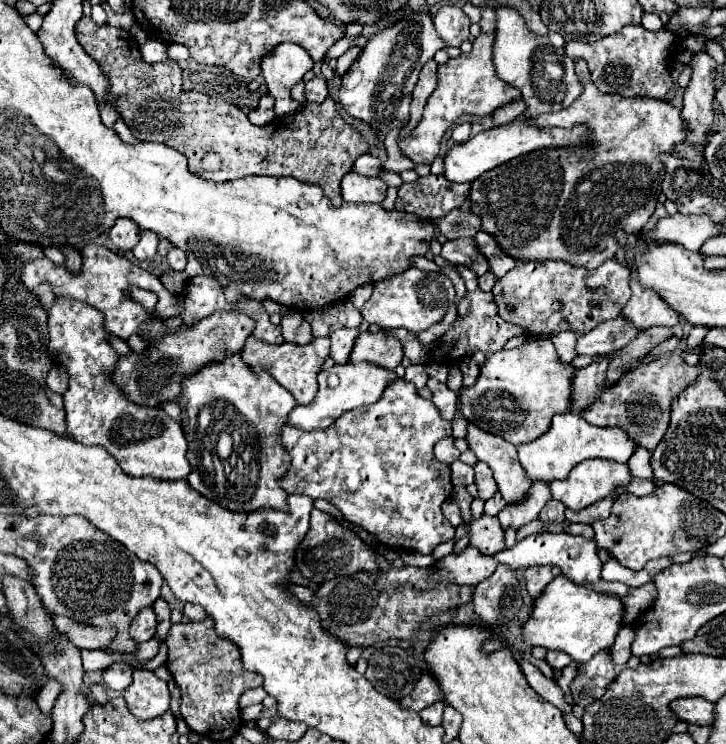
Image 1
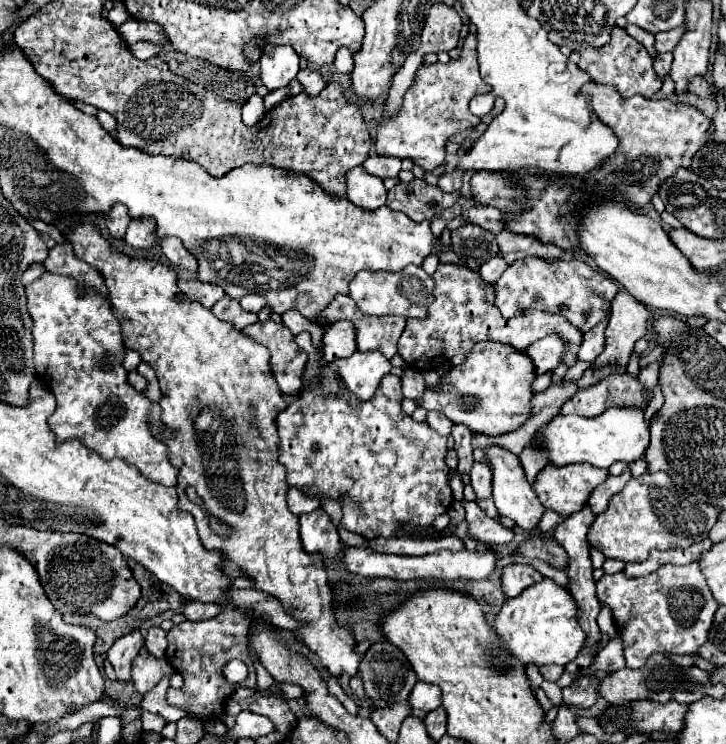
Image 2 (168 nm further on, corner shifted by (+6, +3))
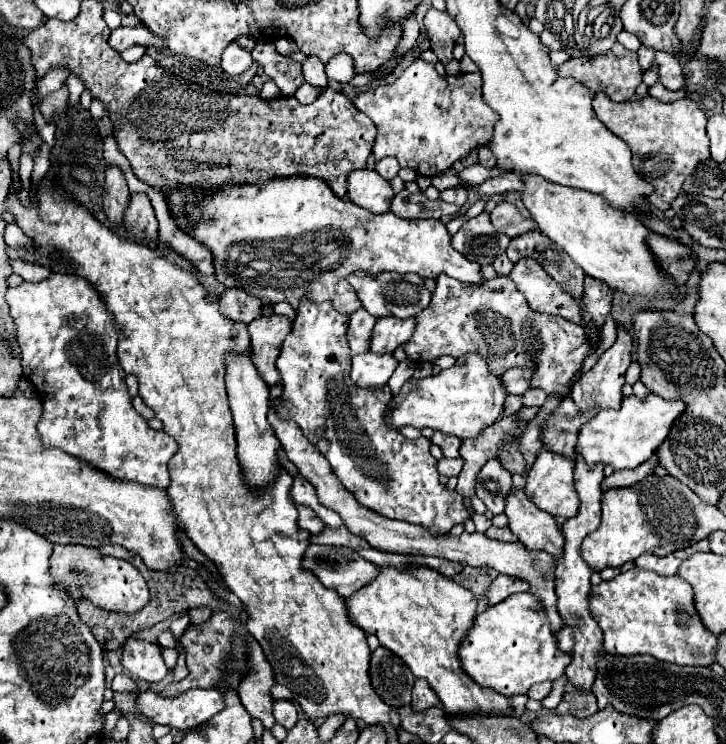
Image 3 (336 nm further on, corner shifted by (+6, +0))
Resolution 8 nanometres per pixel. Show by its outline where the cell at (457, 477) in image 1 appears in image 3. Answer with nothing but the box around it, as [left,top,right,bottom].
[465,500,491,532]

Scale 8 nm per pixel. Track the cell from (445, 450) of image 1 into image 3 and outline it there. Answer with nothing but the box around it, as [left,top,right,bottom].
[437,458,465,478]

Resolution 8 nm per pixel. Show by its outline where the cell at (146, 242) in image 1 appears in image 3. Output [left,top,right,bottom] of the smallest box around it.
[125,194,159,240]

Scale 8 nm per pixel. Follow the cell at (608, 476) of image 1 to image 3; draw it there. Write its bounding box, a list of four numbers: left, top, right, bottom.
[525,450,579,518]

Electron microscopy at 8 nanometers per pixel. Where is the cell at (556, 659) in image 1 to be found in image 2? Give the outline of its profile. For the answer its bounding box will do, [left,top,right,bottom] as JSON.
[539,665,565,683]

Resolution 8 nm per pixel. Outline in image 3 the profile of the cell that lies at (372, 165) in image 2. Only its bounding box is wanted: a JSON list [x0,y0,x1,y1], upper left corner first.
[375,158,401,180]

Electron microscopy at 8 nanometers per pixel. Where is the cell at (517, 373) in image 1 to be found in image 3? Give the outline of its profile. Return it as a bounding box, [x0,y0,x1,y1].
[385,354,507,440]

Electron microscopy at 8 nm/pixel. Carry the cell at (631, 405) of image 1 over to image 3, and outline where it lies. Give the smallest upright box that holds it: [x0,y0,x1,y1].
[545,396,595,458]

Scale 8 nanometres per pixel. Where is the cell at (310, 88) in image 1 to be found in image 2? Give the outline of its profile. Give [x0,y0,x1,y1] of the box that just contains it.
[297,69,327,95]

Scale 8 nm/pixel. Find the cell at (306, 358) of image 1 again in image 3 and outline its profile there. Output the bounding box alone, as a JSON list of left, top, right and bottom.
[249,316,291,386]

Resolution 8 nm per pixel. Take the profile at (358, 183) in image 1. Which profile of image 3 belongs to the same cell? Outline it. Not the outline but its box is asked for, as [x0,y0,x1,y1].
[347,168,395,214]

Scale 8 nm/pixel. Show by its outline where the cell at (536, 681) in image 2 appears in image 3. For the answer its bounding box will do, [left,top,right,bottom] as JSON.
[509,694,529,718]

